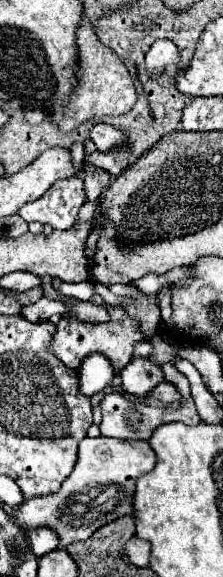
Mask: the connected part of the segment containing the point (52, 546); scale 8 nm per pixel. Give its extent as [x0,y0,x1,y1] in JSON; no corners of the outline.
[28,526,60,558]

